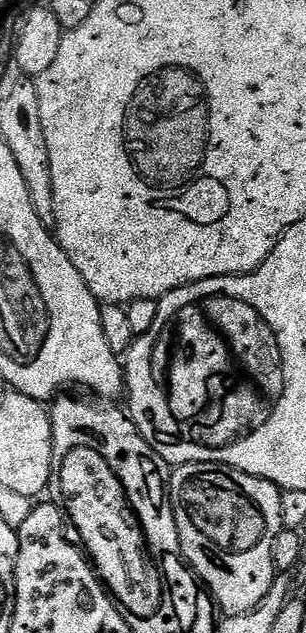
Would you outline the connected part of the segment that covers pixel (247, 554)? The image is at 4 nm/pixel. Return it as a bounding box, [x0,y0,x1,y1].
[168,462,284,615]

